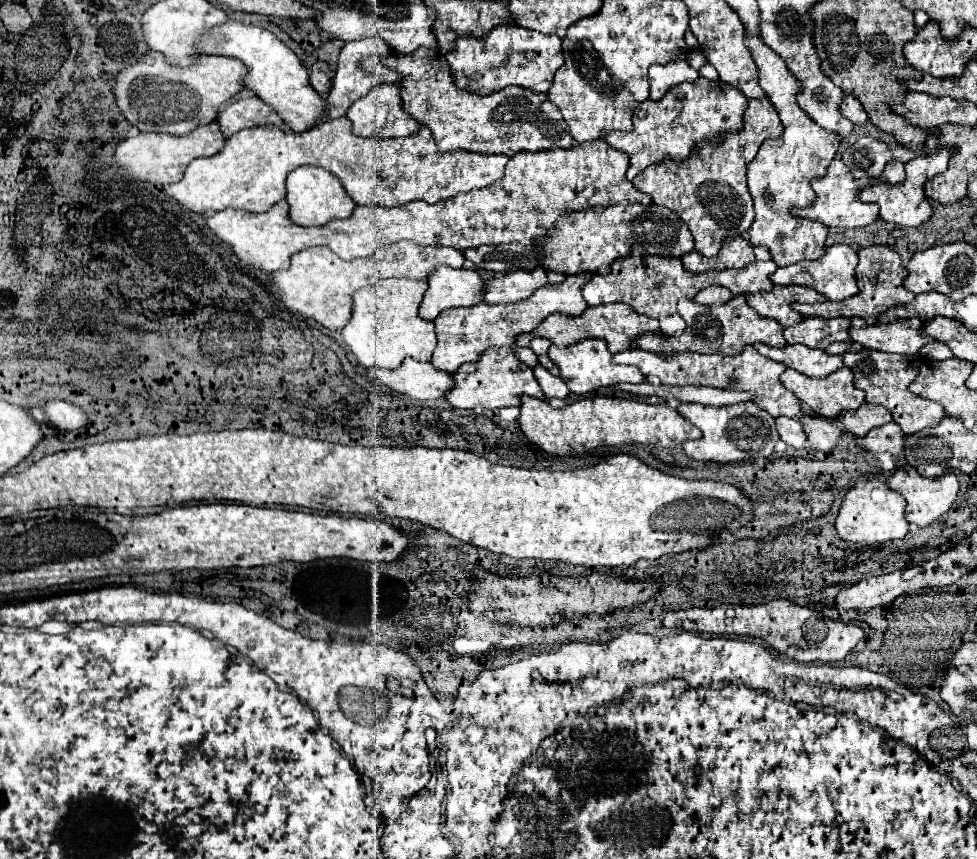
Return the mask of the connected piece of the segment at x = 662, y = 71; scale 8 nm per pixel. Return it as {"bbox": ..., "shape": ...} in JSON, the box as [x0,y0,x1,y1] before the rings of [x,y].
{"bbox":[649,60,699,100],"shape":[[[677,60],[671,64],[653,64],[649,68],[649,86],[651,86],[651,100],[661,100],[665,92],[681,82],[695,82],[699,72],[693,70],[685,60]]]}

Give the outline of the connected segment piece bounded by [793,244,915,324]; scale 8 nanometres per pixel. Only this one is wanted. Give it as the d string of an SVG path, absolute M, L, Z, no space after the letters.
M875 244L875 246L867 246L859 252L859 266L857 266L857 284L859 284L859 294L853 296L853 298L847 298L847 300L841 300L841 302L813 302L813 304L793 304L793 310L797 310L801 316L807 316L807 318L813 318L813 316L821 316L821 318L853 318L853 316L859 316L863 318L867 324L875 324L879 314L889 310L891 306L897 306L897 304L907 304L915 298L913 292L905 290L903 286L903 280L907 276L907 268L903 266L901 262L901 256L891 250L889 246L881 246L881 244Z

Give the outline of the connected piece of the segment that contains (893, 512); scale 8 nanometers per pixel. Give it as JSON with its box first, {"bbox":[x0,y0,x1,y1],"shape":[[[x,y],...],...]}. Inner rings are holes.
{"bbox":[835,478,909,544],"shape":[[[877,478],[859,480],[847,492],[835,528],[843,540],[855,544],[883,544],[889,540],[901,540],[909,532],[909,522],[905,520],[905,504],[905,498],[899,492],[893,492],[885,482]]]}

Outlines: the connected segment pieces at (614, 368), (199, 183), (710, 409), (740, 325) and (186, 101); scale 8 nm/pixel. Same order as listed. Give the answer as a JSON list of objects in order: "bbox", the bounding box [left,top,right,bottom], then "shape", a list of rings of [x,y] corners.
[{"bbox":[549,338,647,394],"shape":[[[589,338],[589,340],[581,340],[573,344],[571,348],[557,348],[555,344],[551,344],[549,358],[553,360],[553,364],[557,364],[559,378],[567,384],[567,388],[573,394],[587,394],[591,390],[621,384],[621,382],[631,382],[631,384],[647,382],[647,378],[641,374],[639,368],[625,366],[625,364],[613,364],[613,354],[607,350],[605,340]]]},{"bbox":[163,118,507,212],"shape":[[[349,118],[327,120],[303,134],[283,132],[271,126],[247,128],[229,138],[225,148],[211,158],[193,160],[183,180],[163,186],[163,190],[195,212],[217,212],[225,208],[243,208],[265,212],[285,198],[285,178],[299,166],[321,166],[339,176],[343,188],[355,204],[401,206],[413,200],[435,204],[461,192],[485,188],[503,176],[507,156],[485,156],[467,150],[439,150],[431,130],[423,126],[417,136],[373,140],[351,134]]]},{"bbox":[677,402,779,462],"shape":[[[755,402],[745,404],[733,404],[733,406],[703,406],[703,404],[681,404],[677,412],[695,424],[701,432],[701,440],[689,440],[683,442],[683,450],[693,460],[705,460],[705,462],[741,462],[751,460],[757,456],[771,456],[779,434],[775,430],[775,418],[761,410]]]},{"bbox":[637,296,787,356],"shape":[[[735,296],[727,304],[713,304],[713,306],[701,306],[693,300],[679,300],[679,314],[687,322],[687,328],[681,336],[659,336],[659,334],[643,334],[637,340],[637,348],[647,352],[669,352],[669,354],[681,354],[681,352],[699,352],[699,354],[721,354],[721,356],[735,356],[745,346],[763,342],[767,346],[783,348],[787,346],[783,338],[781,324],[777,326],[775,320],[759,316],[745,300],[745,296]]]},{"bbox":[115,52,245,136],"shape":[[[149,52],[141,62],[119,72],[115,80],[117,106],[141,132],[167,132],[183,136],[201,124],[213,122],[219,108],[243,90],[245,66],[229,56],[203,56],[187,68],[171,66],[159,52]]]}]

